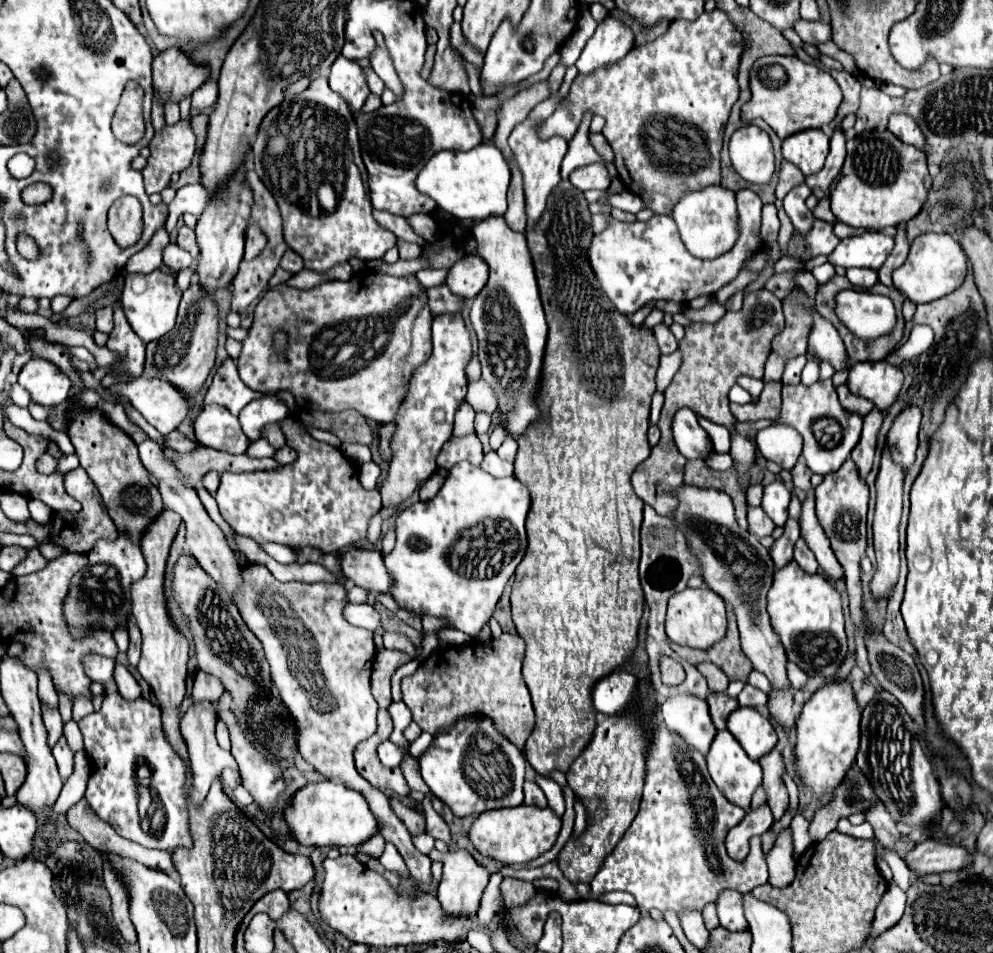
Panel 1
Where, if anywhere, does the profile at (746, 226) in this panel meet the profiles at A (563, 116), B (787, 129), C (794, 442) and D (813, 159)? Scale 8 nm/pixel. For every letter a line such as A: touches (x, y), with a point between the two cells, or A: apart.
A: touches (662, 214)
B: apart
C: apart
D: apart

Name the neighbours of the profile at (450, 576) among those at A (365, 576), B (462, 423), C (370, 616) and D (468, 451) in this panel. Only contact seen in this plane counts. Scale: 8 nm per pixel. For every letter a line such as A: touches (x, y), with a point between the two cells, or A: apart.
A: touches (388, 574)
B: apart
C: apart
D: touches (461, 461)

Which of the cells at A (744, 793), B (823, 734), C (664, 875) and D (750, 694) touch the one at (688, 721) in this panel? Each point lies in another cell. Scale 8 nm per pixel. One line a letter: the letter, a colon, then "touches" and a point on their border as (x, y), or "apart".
A: touches (711, 743)
B: apart
C: touches (677, 735)
D: apart

